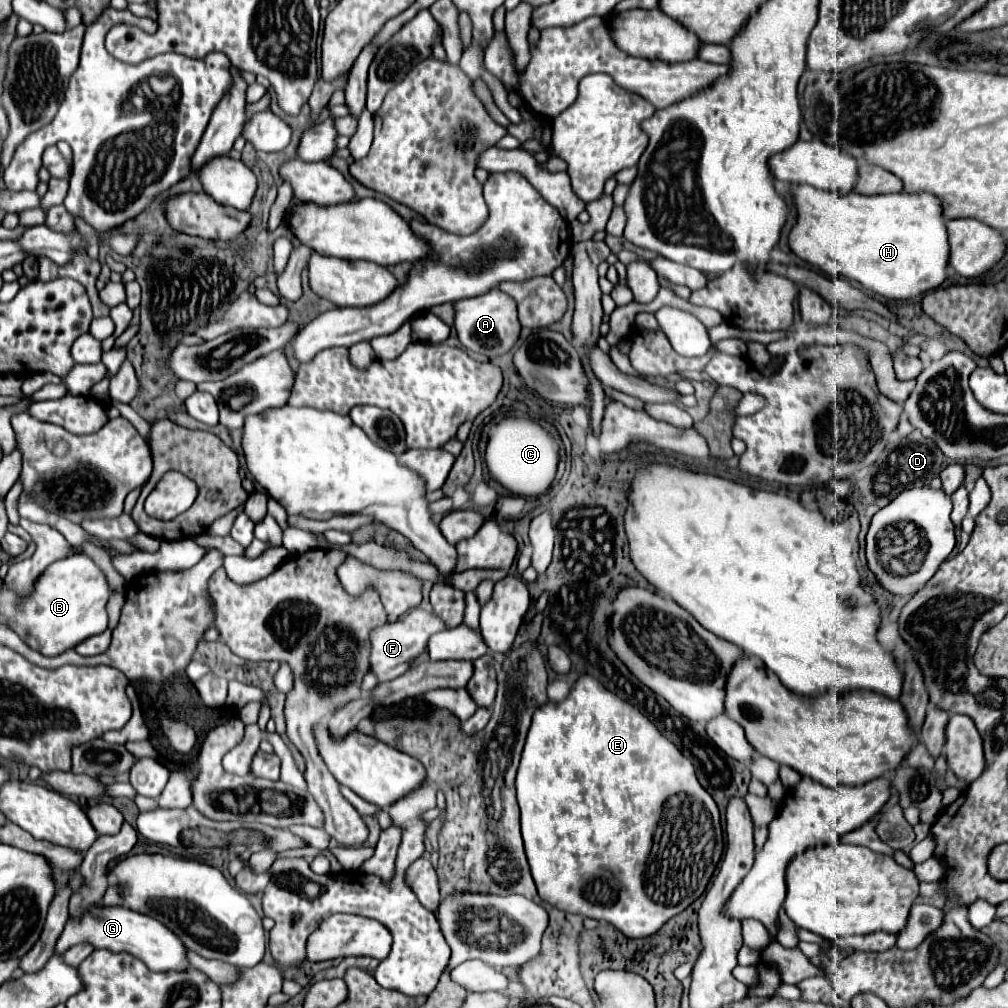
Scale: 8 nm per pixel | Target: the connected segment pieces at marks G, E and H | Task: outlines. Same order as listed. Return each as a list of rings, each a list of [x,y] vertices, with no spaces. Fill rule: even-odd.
[[[92,905],[88,909],[88,917],[84,921],[66,921],[66,927],[56,943],[56,951],[62,955],[74,945],[90,943],[94,949],[112,949],[112,951],[124,951],[140,957],[148,969],[152,971],[184,971],[190,969],[190,963],[186,959],[186,947],[180,943],[180,939],[164,927],[160,921],[146,917],[142,913],[130,911],[128,907],[106,907],[106,905]]]
[[[588,675],[576,681],[562,703],[546,703],[536,709],[516,775],[516,791],[526,857],[542,901],[566,913],[608,921],[632,939],[654,935],[670,917],[694,903],[707,889],[724,854],[719,809],[698,783],[694,765],[634,705],[622,701]],[[594,865],[612,871],[614,877],[628,885],[628,893],[636,893],[636,897],[644,893],[648,901],[630,899],[624,909],[604,909],[604,901],[588,901],[582,885]]]
[[[790,185],[790,195],[794,199],[796,205],[796,223],[788,233],[788,247],[792,249],[792,253],[796,253],[800,259],[836,275],[836,277],[844,277],[850,281],[860,283],[864,289],[878,293],[886,299],[912,299],[912,297],[920,297],[936,287],[942,285],[942,281],[946,279],[946,267],[948,267],[948,233],[946,233],[946,225],[942,219],[942,203],[938,197],[934,197],[932,193],[890,193],[890,195],[858,195],[858,193],[848,193],[844,197],[836,195],[836,193],[824,193],[820,189],[812,189],[812,185]]]

